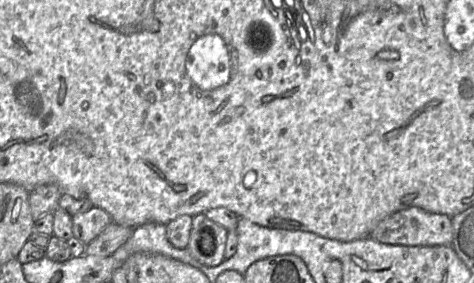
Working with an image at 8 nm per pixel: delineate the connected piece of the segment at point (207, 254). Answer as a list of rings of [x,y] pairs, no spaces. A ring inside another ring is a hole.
[[[204,213],[192,217],[190,238],[187,244],[189,254],[200,263],[214,267],[224,258],[228,230],[207,218]]]

